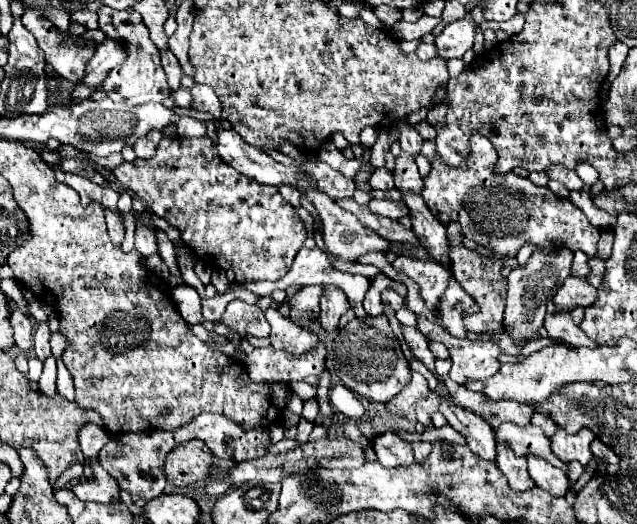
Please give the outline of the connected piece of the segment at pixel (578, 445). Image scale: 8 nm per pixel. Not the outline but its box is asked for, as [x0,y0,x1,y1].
[551,428,595,466]

